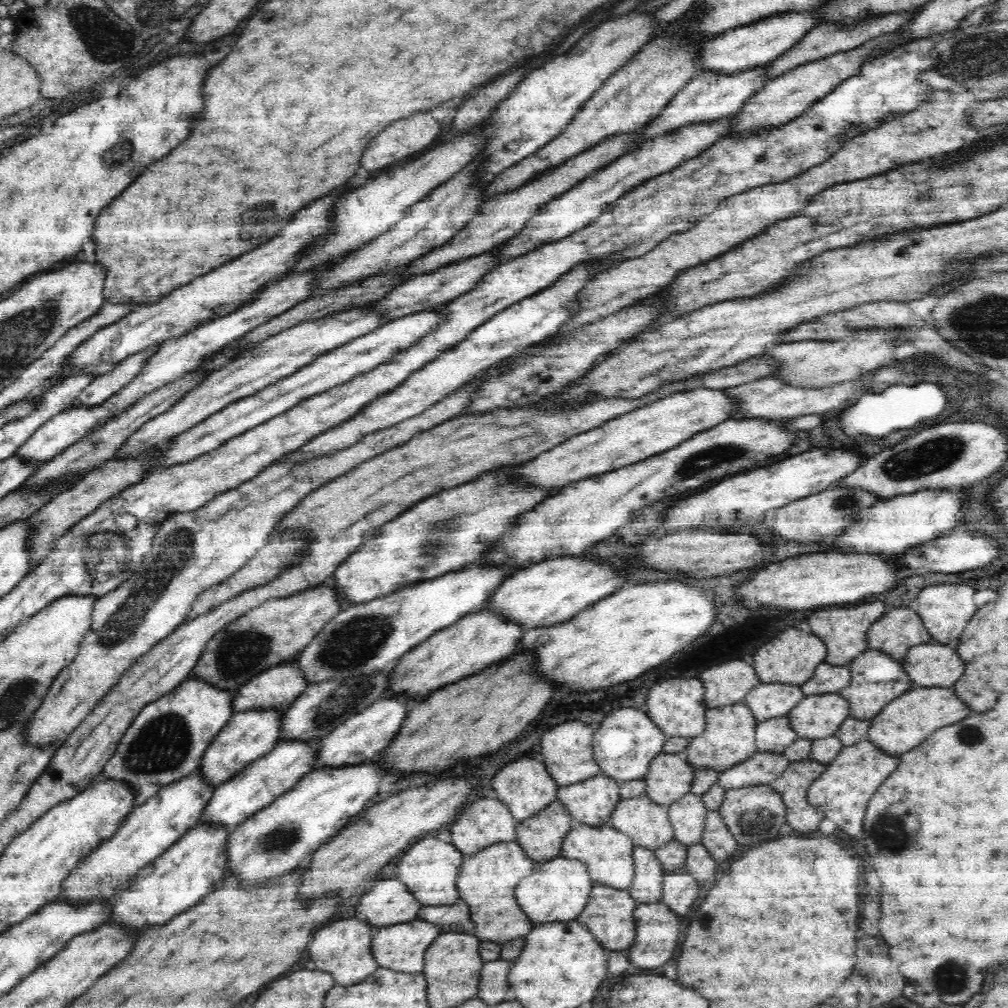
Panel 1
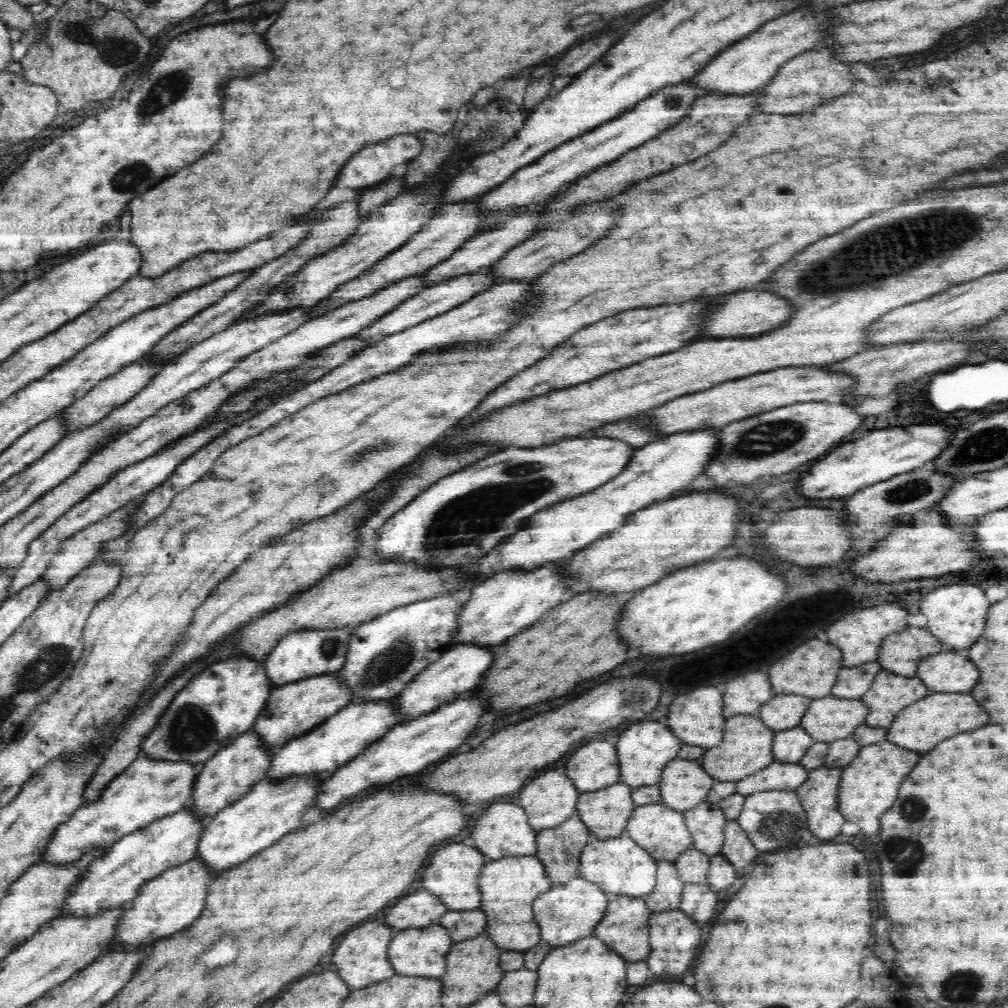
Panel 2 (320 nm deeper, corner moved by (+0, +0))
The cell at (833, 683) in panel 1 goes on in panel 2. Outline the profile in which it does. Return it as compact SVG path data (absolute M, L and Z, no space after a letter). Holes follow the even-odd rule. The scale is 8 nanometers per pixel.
M878 661L840 670L838 682L836 682L834 690L832 690L832 696L838 696L838 698L862 698L870 690L870 684L874 682L874 678L880 670L883 669Z

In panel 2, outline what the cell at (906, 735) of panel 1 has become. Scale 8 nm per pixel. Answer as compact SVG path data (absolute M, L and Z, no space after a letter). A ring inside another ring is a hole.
M930 692L930 696L906 706L898 714L886 738L899 747L926 754L930 748L934 748L934 744L938 744L938 740L946 740L946 736L954 736L958 732L968 732L970 728L980 728L982 724L988 724L988 716L970 694Z

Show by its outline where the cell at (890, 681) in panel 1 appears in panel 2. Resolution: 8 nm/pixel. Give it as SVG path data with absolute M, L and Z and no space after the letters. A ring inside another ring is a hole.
M880 670L872 682L872 688L862 696L866 702L867 716L865 724L871 727L887 729L894 722L894 716L906 708L906 704L914 704L914 700L922 700L922 696L928 694L928 688L916 677L900 676L886 670Z

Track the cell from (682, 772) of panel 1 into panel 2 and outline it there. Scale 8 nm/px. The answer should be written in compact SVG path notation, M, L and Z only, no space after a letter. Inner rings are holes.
M674 758L664 766L658 782L661 802L683 813L706 801L714 781L700 761Z

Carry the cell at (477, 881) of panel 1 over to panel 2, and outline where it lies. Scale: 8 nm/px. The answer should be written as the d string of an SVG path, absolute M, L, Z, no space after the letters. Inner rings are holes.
M508 856L498 860L488 860L480 870L478 881L479 894L482 896L479 908L486 915L486 932L490 940L501 950L506 950L506 926L518 922L530 922L534 898L551 888L552 882L546 876L542 861L536 856Z

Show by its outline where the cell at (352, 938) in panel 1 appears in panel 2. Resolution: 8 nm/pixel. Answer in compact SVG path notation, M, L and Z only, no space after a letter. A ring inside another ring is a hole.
M376 922L362 924L356 930L348 932L348 936L342 940L342 944L336 948L336 952L332 956L332 962L336 964L338 974L347 987L351 990L362 989L397 974L386 956L390 936L392 936L392 930L388 926L382 926Z

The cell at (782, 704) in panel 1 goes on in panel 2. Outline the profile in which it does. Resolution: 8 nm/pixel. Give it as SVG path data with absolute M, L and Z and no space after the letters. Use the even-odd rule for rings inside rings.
M786 694L786 696L772 696L756 714L766 727L773 731L796 728L806 714L807 708L813 701L808 696Z

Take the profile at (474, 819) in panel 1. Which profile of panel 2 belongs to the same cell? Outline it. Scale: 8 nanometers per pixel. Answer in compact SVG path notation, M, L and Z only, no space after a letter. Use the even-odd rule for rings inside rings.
M498 802L492 804L482 818L478 820L472 838L474 845L483 856L488 860L498 860L508 856L532 856L536 854L536 831L530 826L528 815L521 806L516 802L508 804L508 802Z

